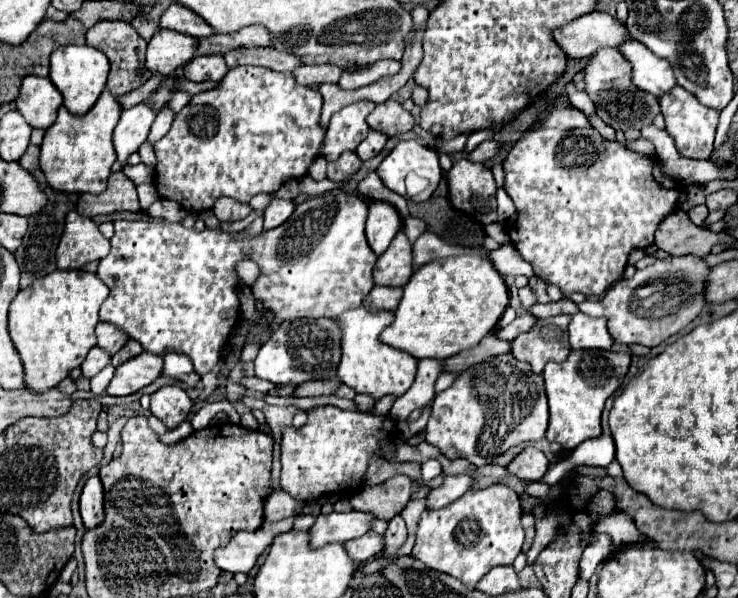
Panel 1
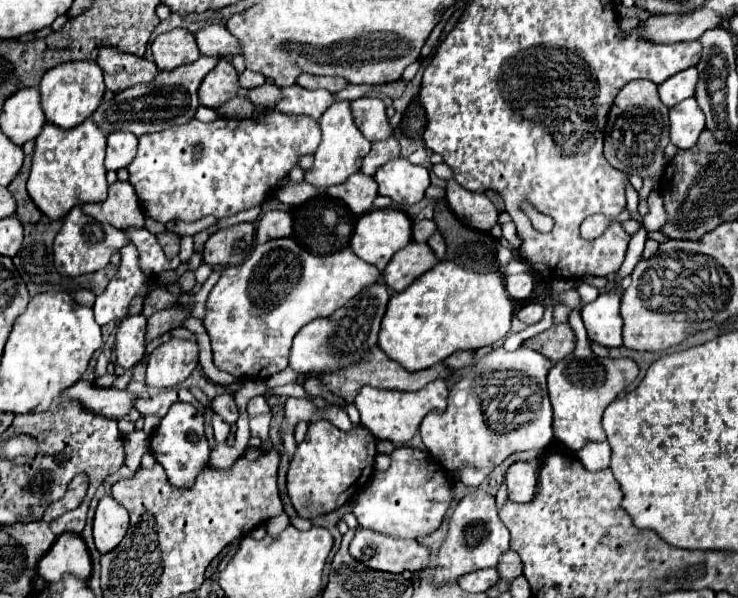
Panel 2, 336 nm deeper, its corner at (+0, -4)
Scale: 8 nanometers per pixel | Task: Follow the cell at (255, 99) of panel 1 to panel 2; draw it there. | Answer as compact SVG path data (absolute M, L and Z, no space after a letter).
M277 108L265 114L265 120L257 118L217 118L213 122L199 122L191 118L181 126L173 126L163 132L155 132L139 138L139 152L133 162L127 166L129 184L135 188L145 216L151 216L159 222L183 220L195 222L205 216L225 218L241 210L263 204L263 200L273 194L283 180L287 180L293 166L299 164L299 158L305 154L315 154L321 142L321 128L317 120L309 116L285 114Z

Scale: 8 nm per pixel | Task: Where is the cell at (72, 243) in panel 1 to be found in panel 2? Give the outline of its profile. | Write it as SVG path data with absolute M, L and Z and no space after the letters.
M73 206L71 212L65 216L61 232L55 238L55 246L53 246L53 260L55 260L55 268L61 276L81 276L81 274L91 274L97 272L101 268L105 268L111 260L111 256L123 246L127 244L129 238L103 222L97 222L95 218L89 218L83 214L81 206Z

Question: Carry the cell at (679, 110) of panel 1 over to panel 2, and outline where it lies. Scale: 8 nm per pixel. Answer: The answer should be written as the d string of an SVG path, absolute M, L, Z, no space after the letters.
M687 98L669 110L669 134L677 148L691 148L705 128L705 116L695 98Z

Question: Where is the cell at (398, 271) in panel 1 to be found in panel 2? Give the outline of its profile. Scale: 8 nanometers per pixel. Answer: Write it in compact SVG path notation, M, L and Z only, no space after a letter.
M409 242L405 248L393 254L387 268L383 270L383 280L393 292L403 292L415 278L433 268L437 258L427 244Z

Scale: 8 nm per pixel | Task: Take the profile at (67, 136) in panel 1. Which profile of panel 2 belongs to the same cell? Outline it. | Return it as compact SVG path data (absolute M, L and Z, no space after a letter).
M91 118L71 130L63 130L49 122L43 126L41 136L35 140L33 168L27 180L27 192L45 216L51 220L61 220L73 206L101 202L107 198L107 170L103 166L105 144L107 136Z

